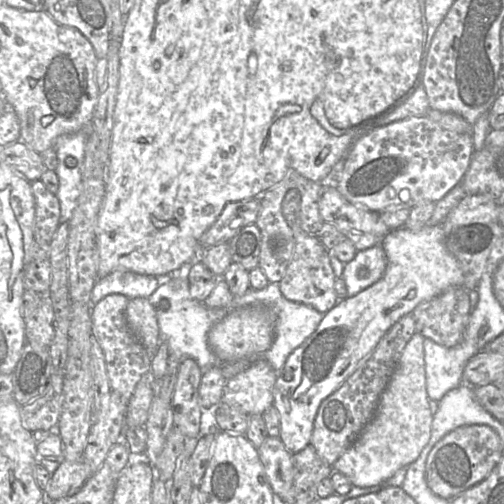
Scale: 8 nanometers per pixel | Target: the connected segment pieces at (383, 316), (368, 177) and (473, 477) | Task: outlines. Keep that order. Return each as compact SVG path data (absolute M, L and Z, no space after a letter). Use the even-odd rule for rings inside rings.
M442 222L434 226L425 225L419 231L411 231L406 227L391 230L380 245L387 258L387 267L382 278L355 296L338 300L336 305L324 314L314 333L291 352L283 369L277 374L273 406L280 415L279 437L293 454L310 444L314 420L321 402L353 374L392 325L402 316L411 314L418 304L438 296L450 287L462 287L464 273L457 259L446 248Z
M426 115L409 117L376 127L357 138L348 148L342 174L334 185L349 202L372 212L413 208L427 201L435 203L462 181L473 152L471 134L445 129Z
M466 425L456 428L438 441L428 454L425 479L437 496L452 500L484 480L503 455L498 434L487 425Z

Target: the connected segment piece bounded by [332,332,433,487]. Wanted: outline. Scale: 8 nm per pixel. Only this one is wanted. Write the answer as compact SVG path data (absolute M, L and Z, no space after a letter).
M415 332L403 349L398 364L379 399L375 414L363 428L355 442L337 459L333 470L343 474L356 487L372 487L388 480L401 468L408 467L429 442L432 413L426 391L423 342L425 337Z

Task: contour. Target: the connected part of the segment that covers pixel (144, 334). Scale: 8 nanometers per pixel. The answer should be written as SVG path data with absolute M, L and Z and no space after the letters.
M147 298L129 299L126 308L128 325L146 350L154 355L160 344L159 325L155 307Z

